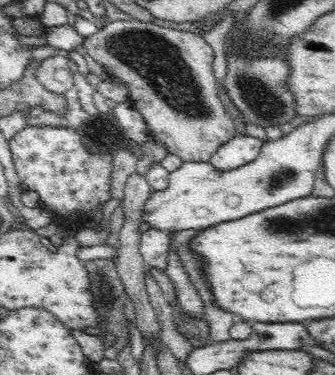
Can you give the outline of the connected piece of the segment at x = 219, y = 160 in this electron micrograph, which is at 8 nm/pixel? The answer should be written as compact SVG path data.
M244 134L233 136L229 141L222 142L213 154L209 154L203 161L215 169L230 170L253 161L260 152L263 141Z

